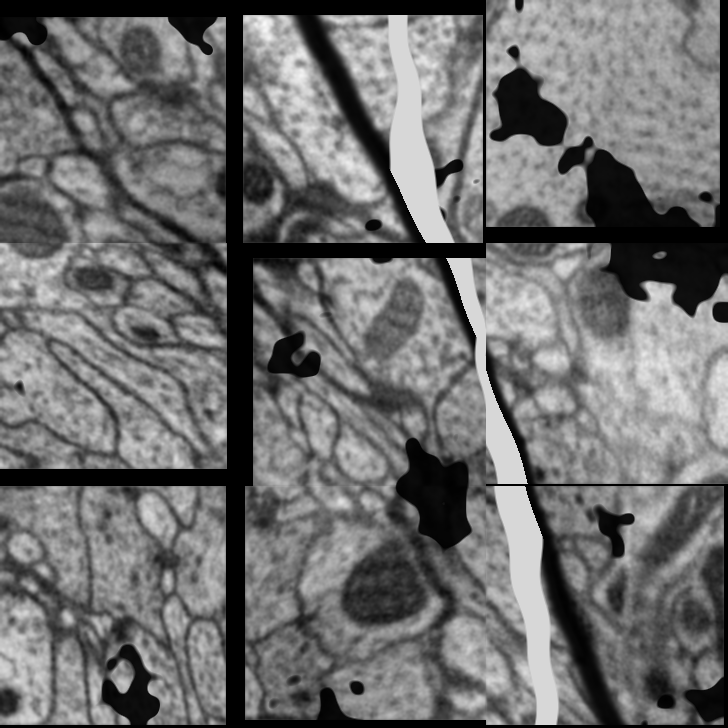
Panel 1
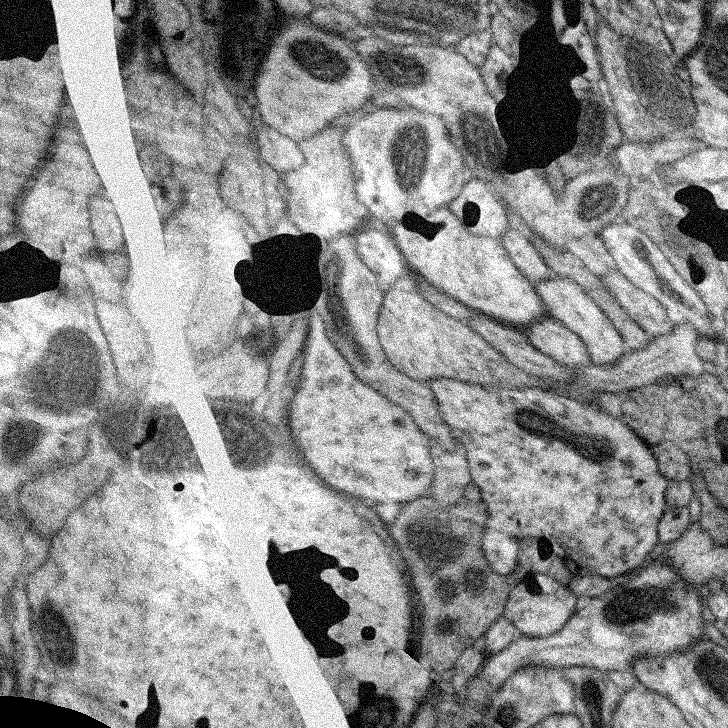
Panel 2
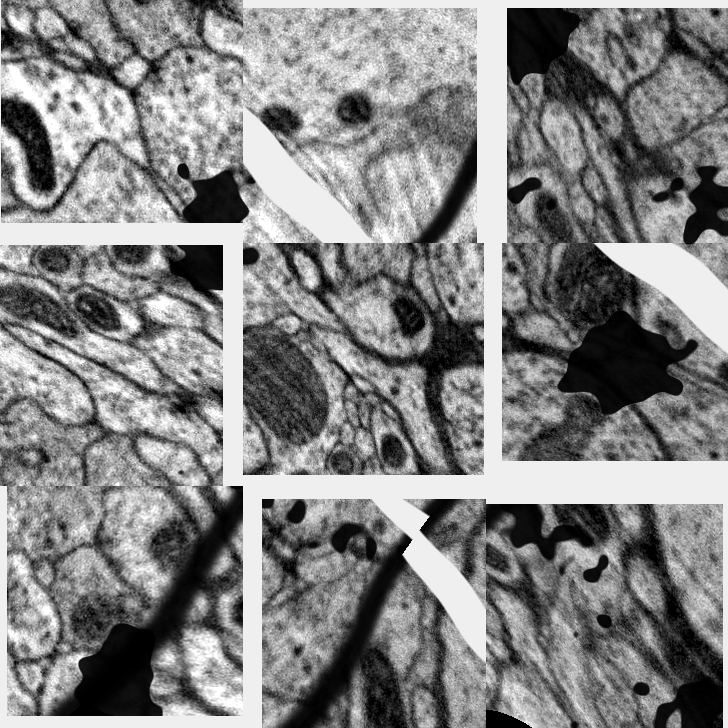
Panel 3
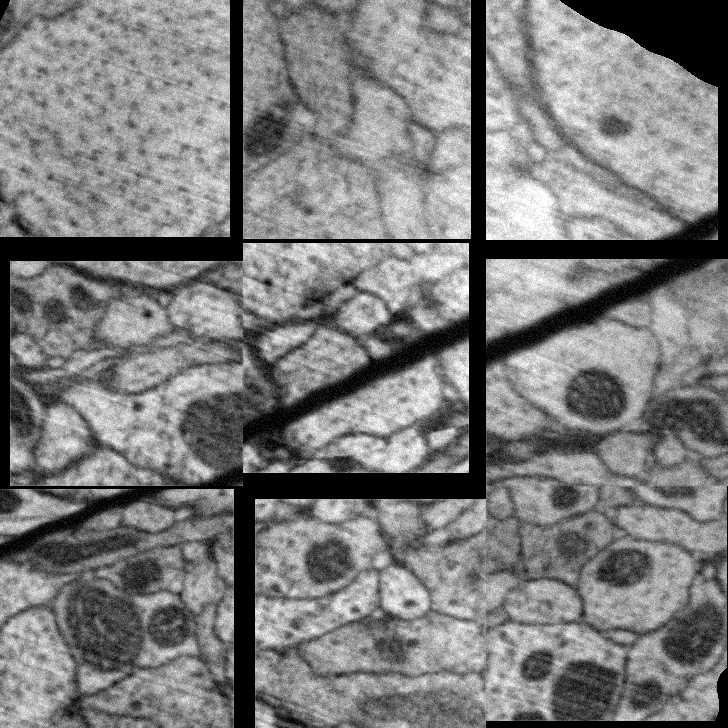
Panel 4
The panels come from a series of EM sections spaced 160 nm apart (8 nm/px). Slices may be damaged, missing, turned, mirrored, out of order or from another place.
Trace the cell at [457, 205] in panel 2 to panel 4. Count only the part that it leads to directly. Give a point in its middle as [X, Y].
[391, 455]

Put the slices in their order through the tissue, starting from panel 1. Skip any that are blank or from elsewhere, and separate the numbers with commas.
1, 3, 4, 2

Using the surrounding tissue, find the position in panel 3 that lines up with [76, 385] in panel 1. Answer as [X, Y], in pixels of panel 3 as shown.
[57, 372]

